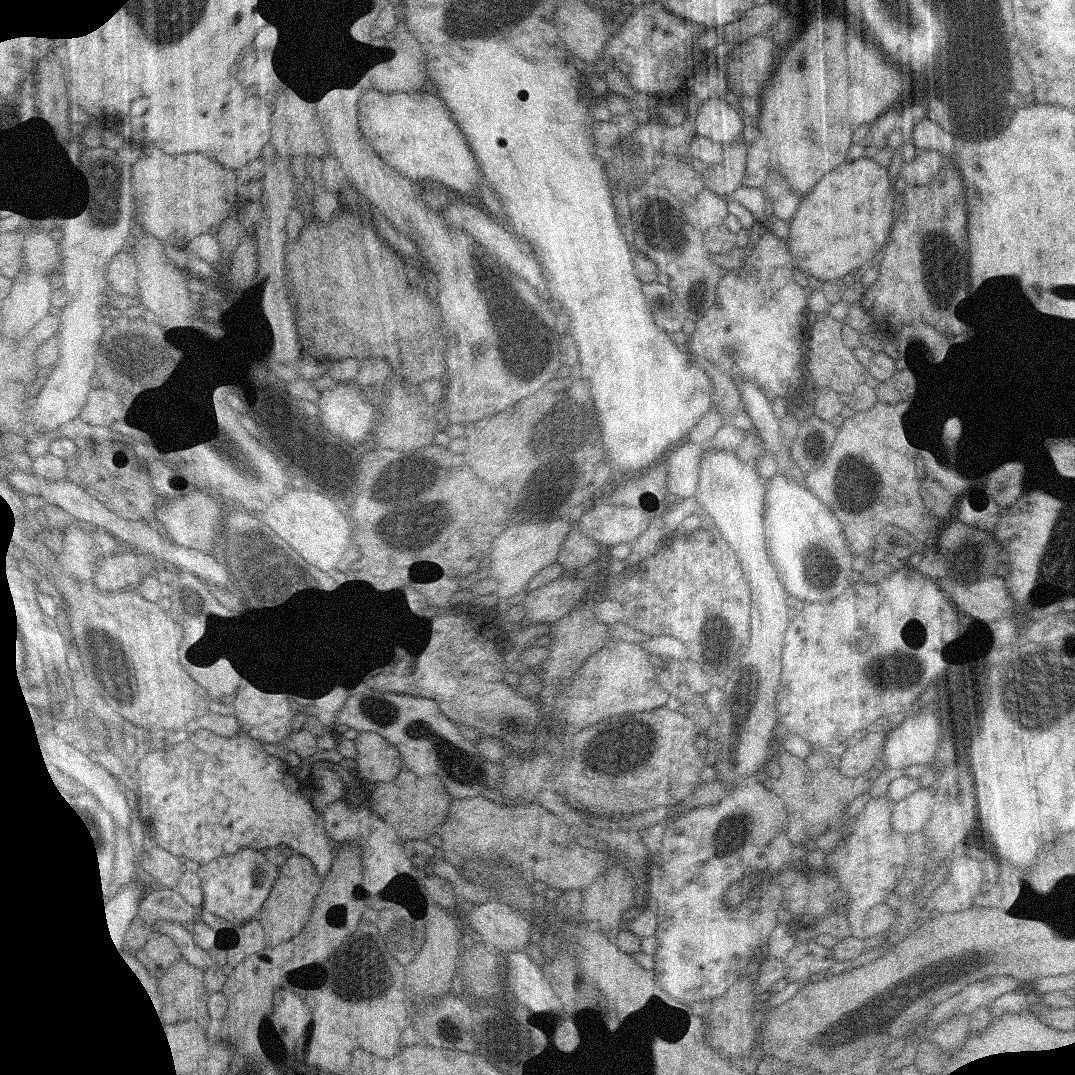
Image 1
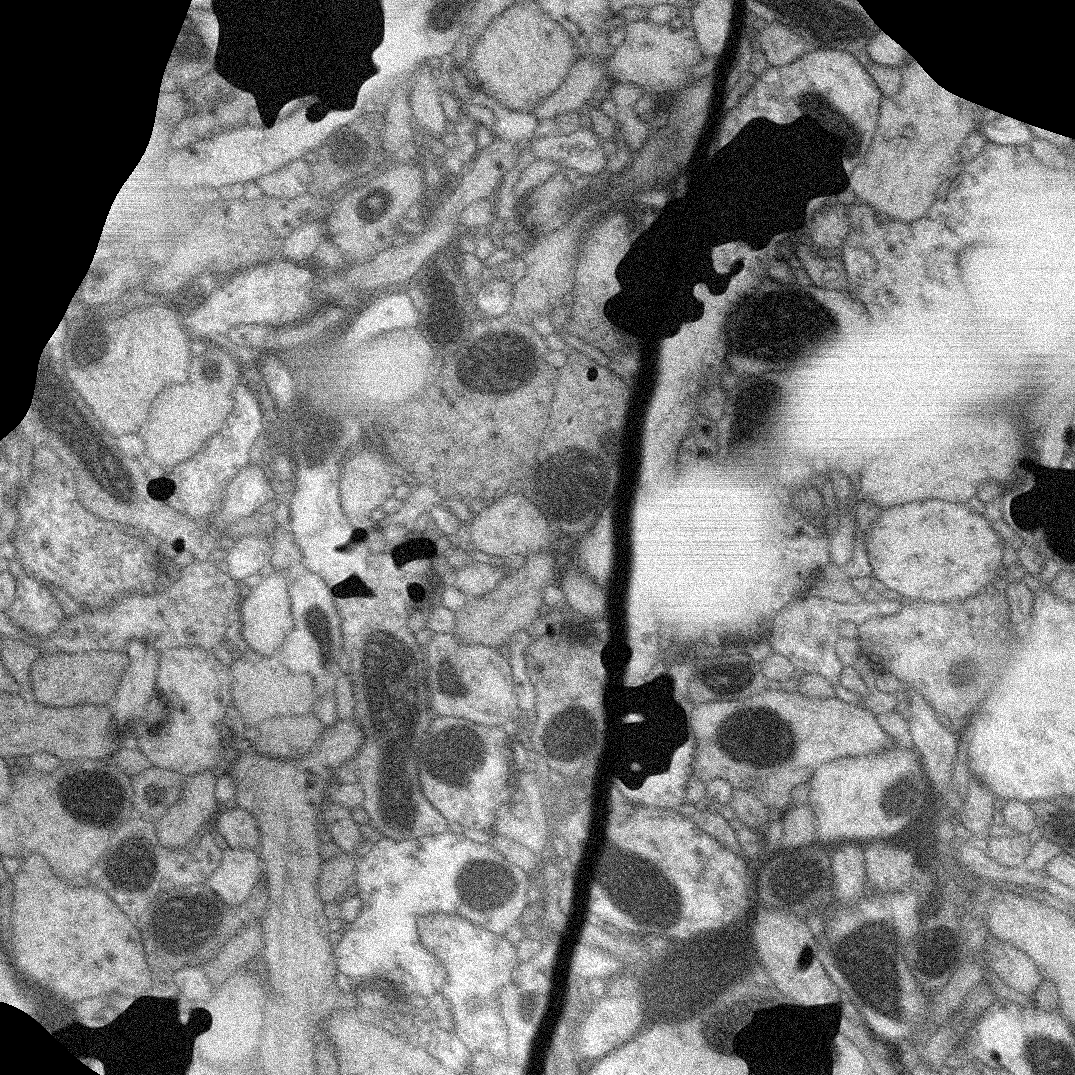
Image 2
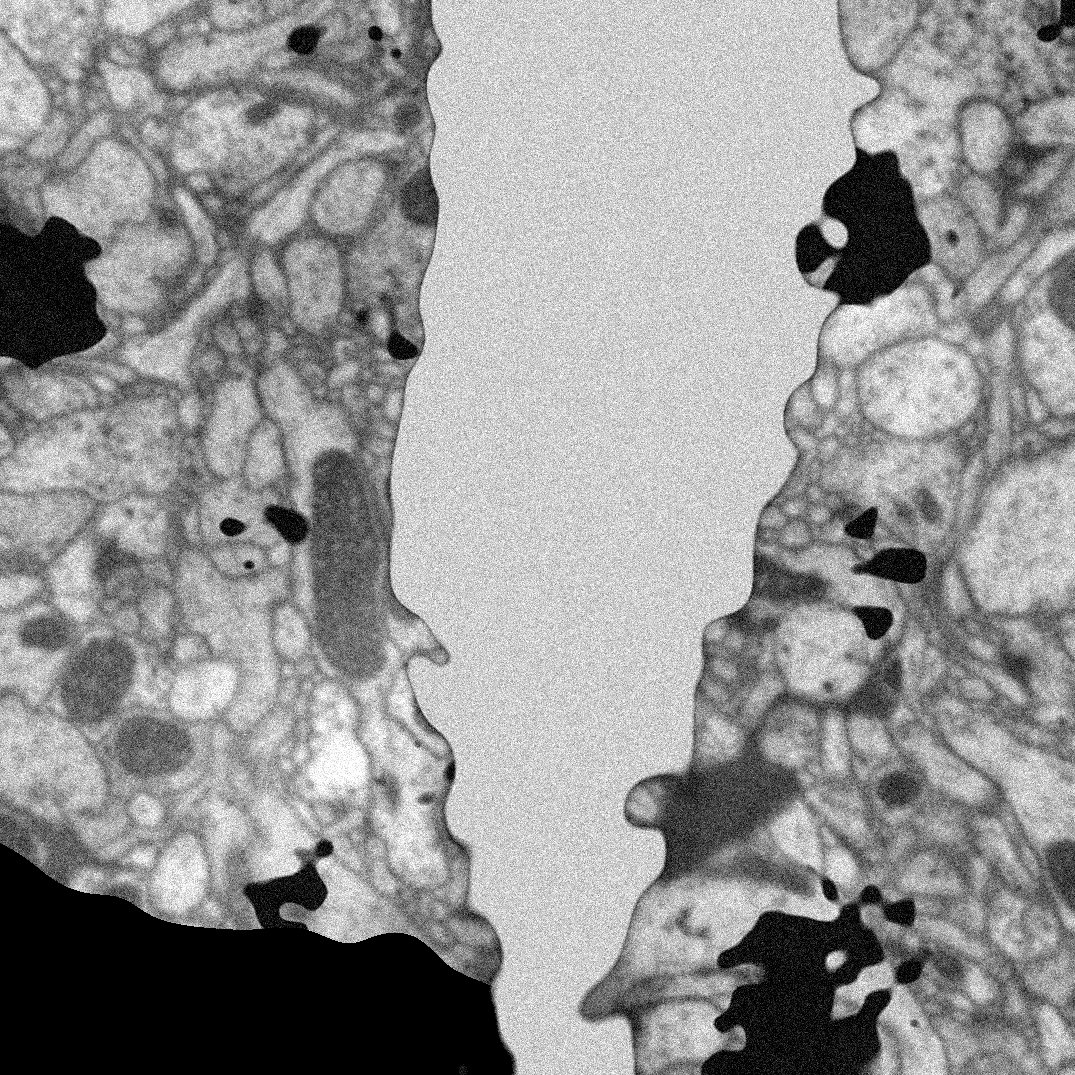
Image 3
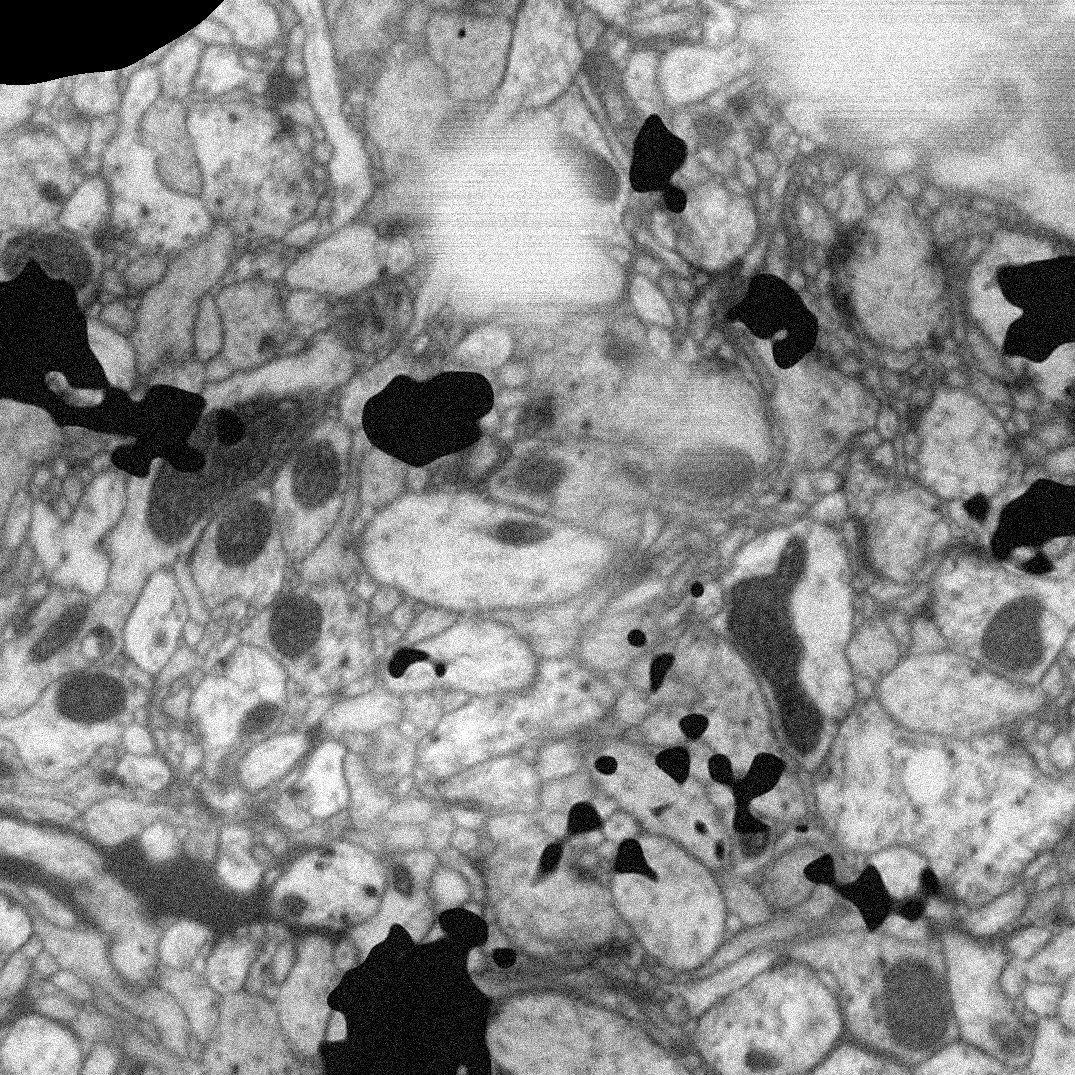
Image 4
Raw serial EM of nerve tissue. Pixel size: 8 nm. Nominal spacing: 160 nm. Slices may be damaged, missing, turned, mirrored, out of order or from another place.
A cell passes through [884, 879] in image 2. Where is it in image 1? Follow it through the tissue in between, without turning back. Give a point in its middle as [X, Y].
[1006, 485]

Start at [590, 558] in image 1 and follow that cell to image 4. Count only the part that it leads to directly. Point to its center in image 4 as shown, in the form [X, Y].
[381, 478]

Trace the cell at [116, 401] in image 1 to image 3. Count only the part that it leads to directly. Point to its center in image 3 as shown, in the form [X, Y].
[243, 11]

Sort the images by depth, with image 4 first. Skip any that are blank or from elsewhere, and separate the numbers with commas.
4, 3, 2, 1

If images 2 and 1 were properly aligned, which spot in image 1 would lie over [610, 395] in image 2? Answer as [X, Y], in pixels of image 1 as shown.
[523, 411]

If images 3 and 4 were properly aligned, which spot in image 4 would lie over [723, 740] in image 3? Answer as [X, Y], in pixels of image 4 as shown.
[249, 846]

